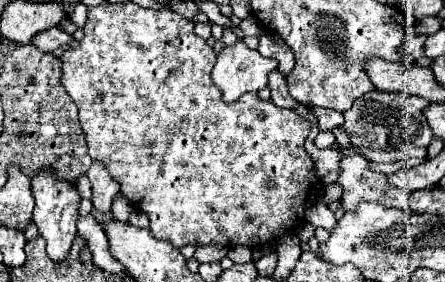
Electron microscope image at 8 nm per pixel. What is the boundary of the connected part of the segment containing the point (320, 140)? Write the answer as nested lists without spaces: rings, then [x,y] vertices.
[[[320,131],[314,139],[314,145],[319,149],[331,148],[336,143],[332,131]]]

